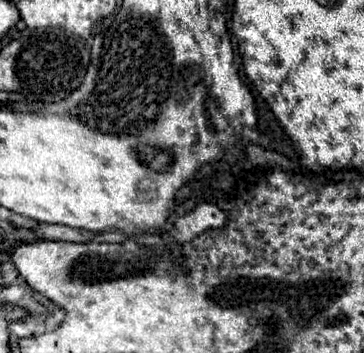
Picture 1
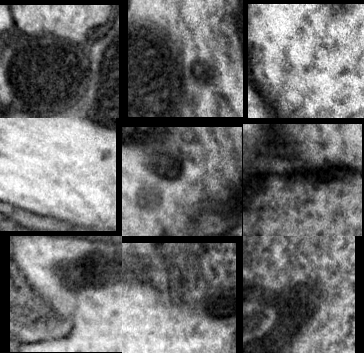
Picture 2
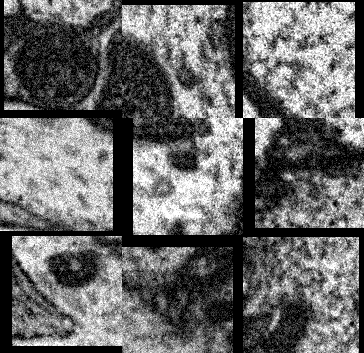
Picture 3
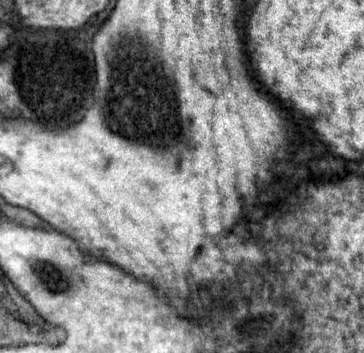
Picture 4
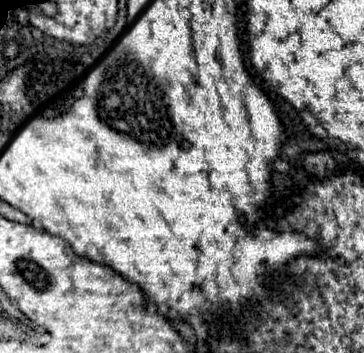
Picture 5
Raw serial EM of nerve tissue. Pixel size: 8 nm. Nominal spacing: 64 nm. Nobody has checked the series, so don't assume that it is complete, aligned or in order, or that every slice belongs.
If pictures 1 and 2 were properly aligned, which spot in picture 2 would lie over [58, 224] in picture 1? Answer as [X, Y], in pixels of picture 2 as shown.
[48, 216]

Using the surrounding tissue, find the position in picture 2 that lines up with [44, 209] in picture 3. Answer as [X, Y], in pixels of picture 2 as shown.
[47, 208]

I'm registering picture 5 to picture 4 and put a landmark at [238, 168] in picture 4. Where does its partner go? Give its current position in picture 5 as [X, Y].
[229, 169]

